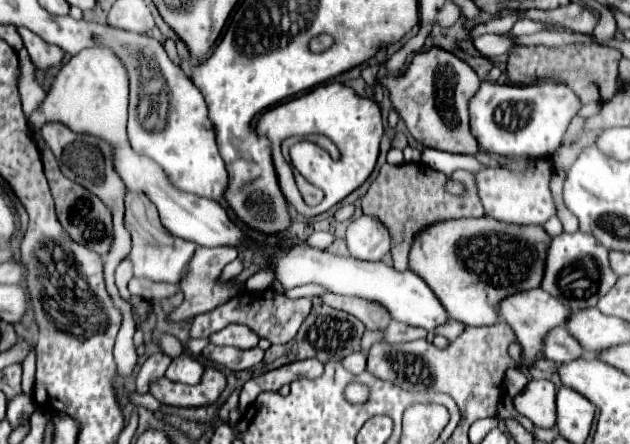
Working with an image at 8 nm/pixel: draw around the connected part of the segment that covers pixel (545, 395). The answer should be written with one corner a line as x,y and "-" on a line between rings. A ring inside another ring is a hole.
530,380
514,398
514,406
520,414
524,414
532,424
542,428
554,428
556,424
556,386
550,380

